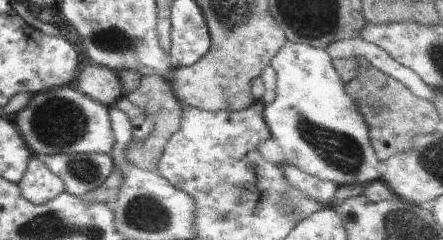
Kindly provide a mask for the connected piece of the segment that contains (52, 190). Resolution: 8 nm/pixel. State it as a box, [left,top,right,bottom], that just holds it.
[18,154,66,204]

